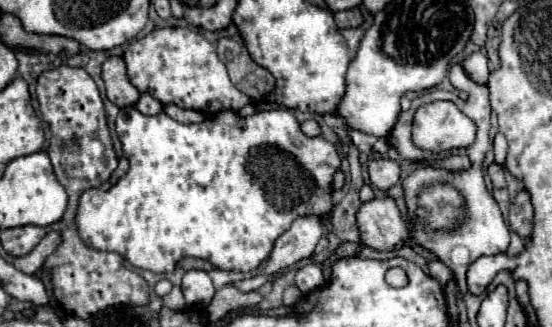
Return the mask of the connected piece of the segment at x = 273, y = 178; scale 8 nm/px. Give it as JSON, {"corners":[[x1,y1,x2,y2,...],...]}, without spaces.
{"corners":[[128,106,128,108,122,108,116,116,116,134,122,142,124,158,128,158,128,162,130,162,130,170,106,192,102,192,98,188,86,190,80,198,76,224,78,224,80,236,82,236,82,240,86,240,86,244,90,244,92,248,98,248,98,250,118,252,136,268,150,270,154,274,168,274,174,270,176,262,182,256,196,256,196,258,208,260,212,266,216,266,218,270,224,270,224,272,252,272,270,256,270,250,272,250,276,238,282,232,286,232,296,218,318,216,320,220,326,220,326,216,332,212,332,176,340,168,338,150,332,142,328,142,320,136,308,138,300,130,298,120,294,118,294,114,288,108,264,110,264,112,256,112,254,116,246,116,246,118,242,118,236,110,222,110,216,114,208,114,198,124,180,124,180,122,172,120,170,116,166,116,164,112,160,112,156,116,144,116,134,106]]}

